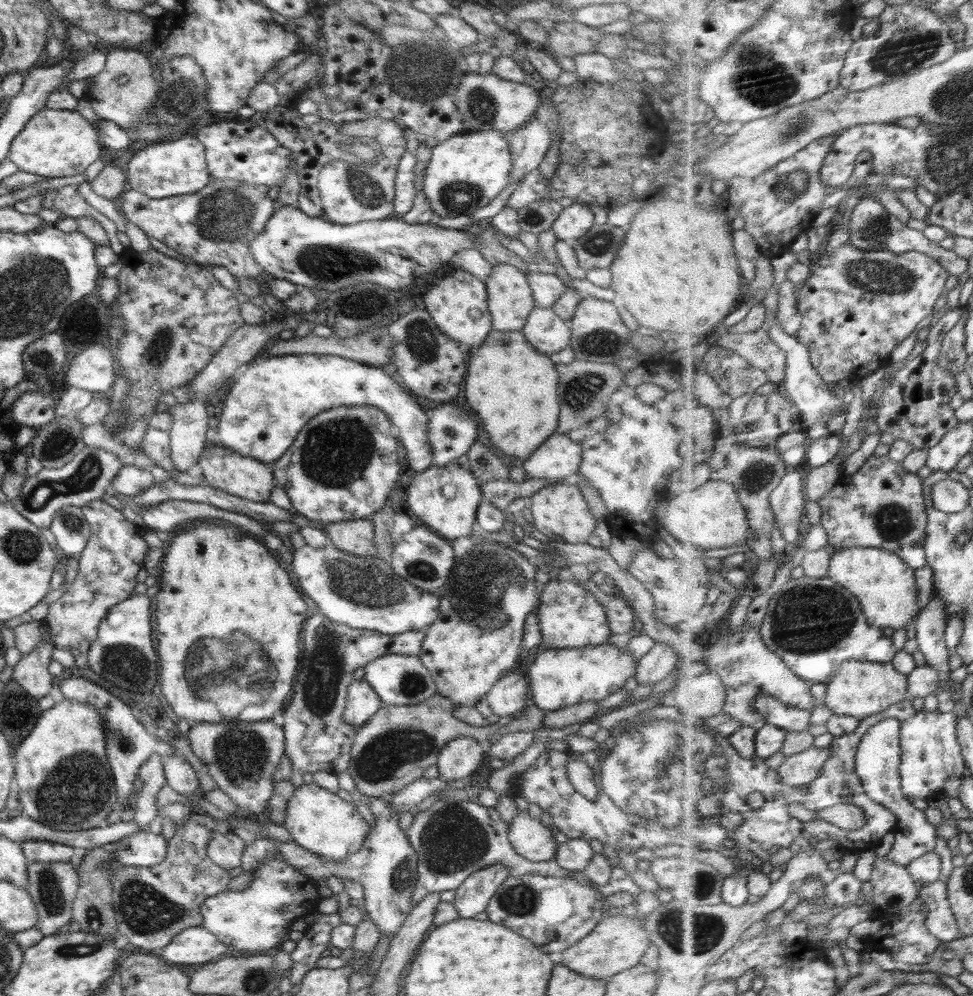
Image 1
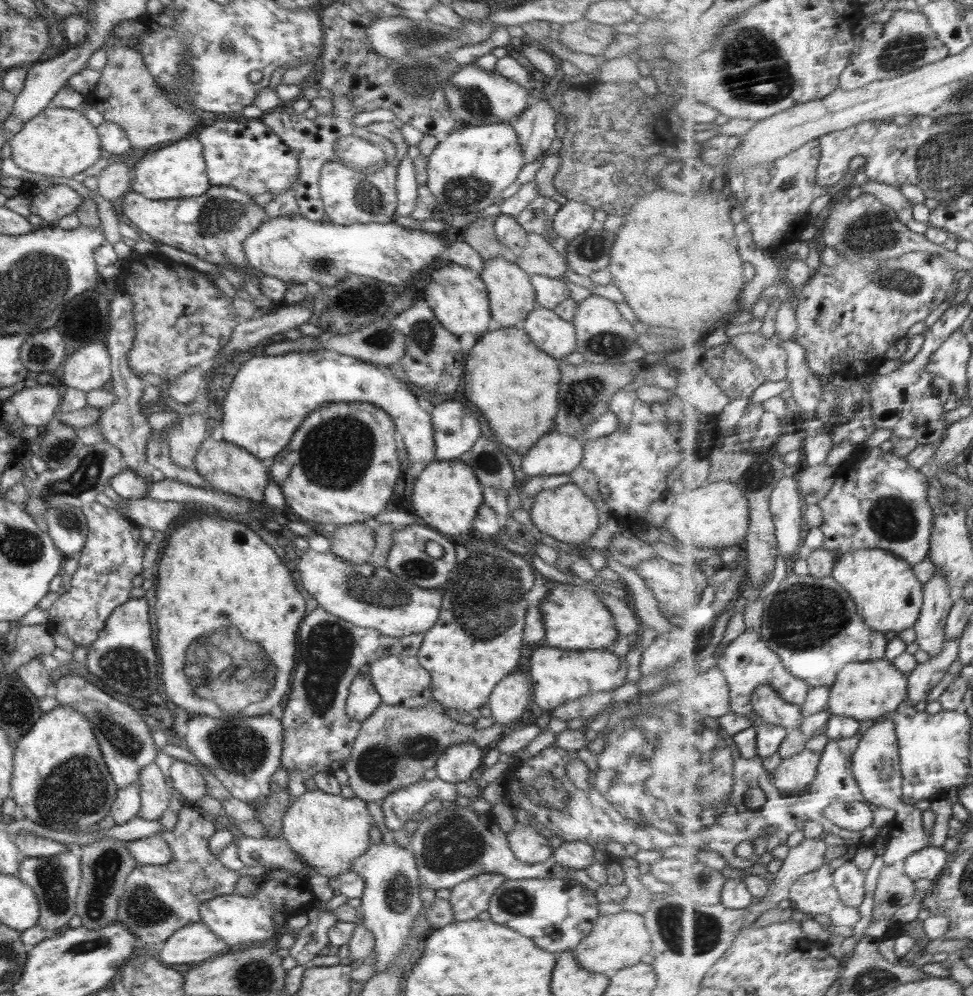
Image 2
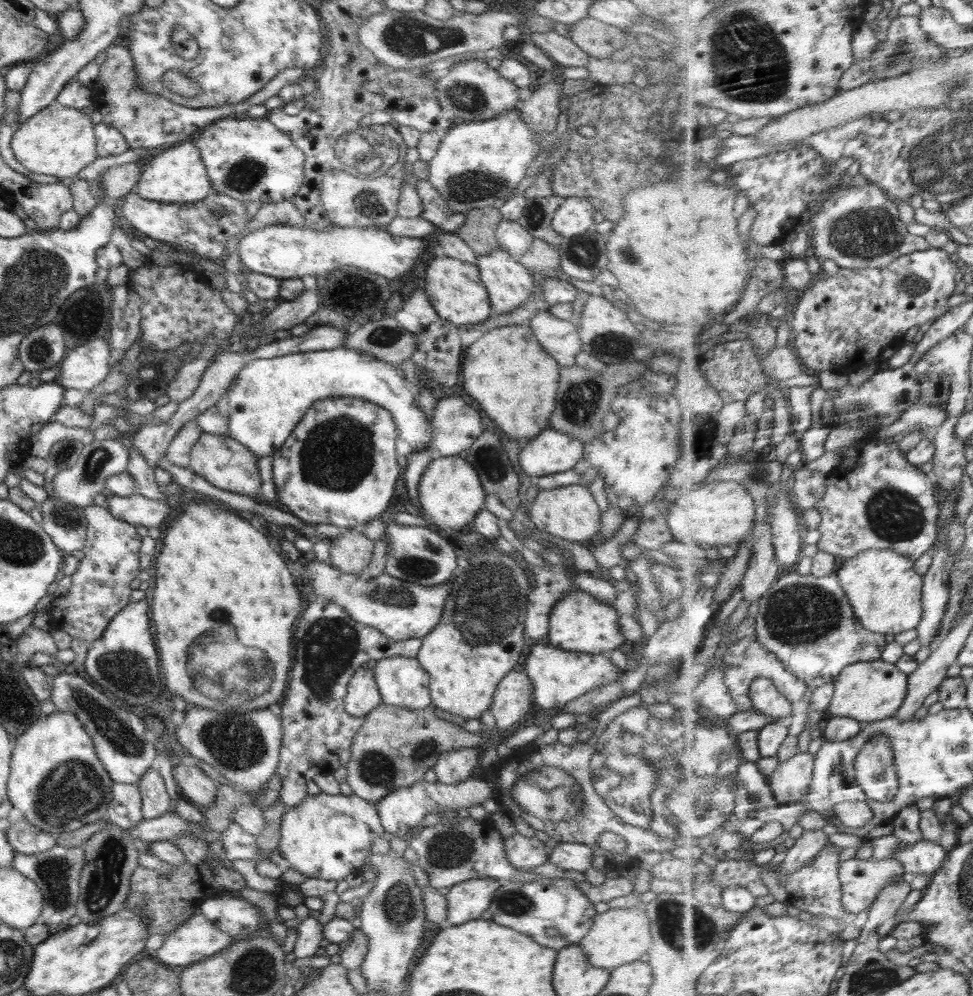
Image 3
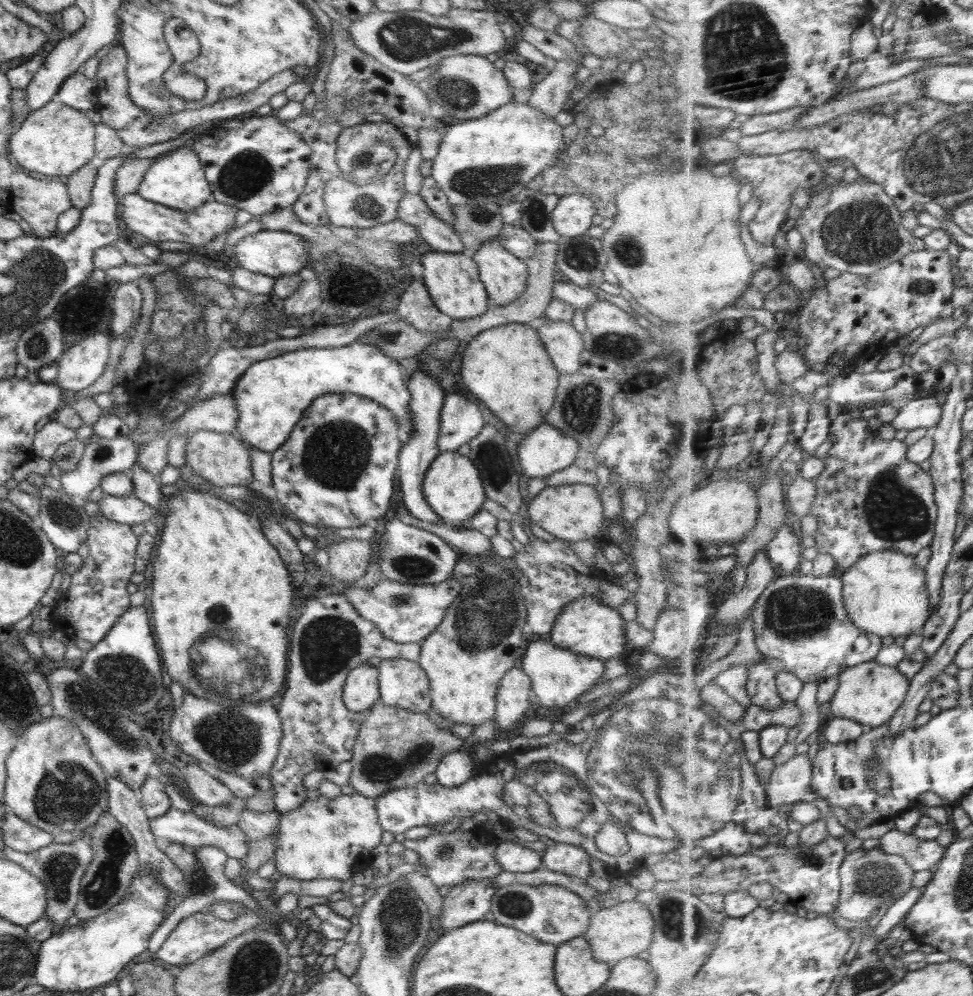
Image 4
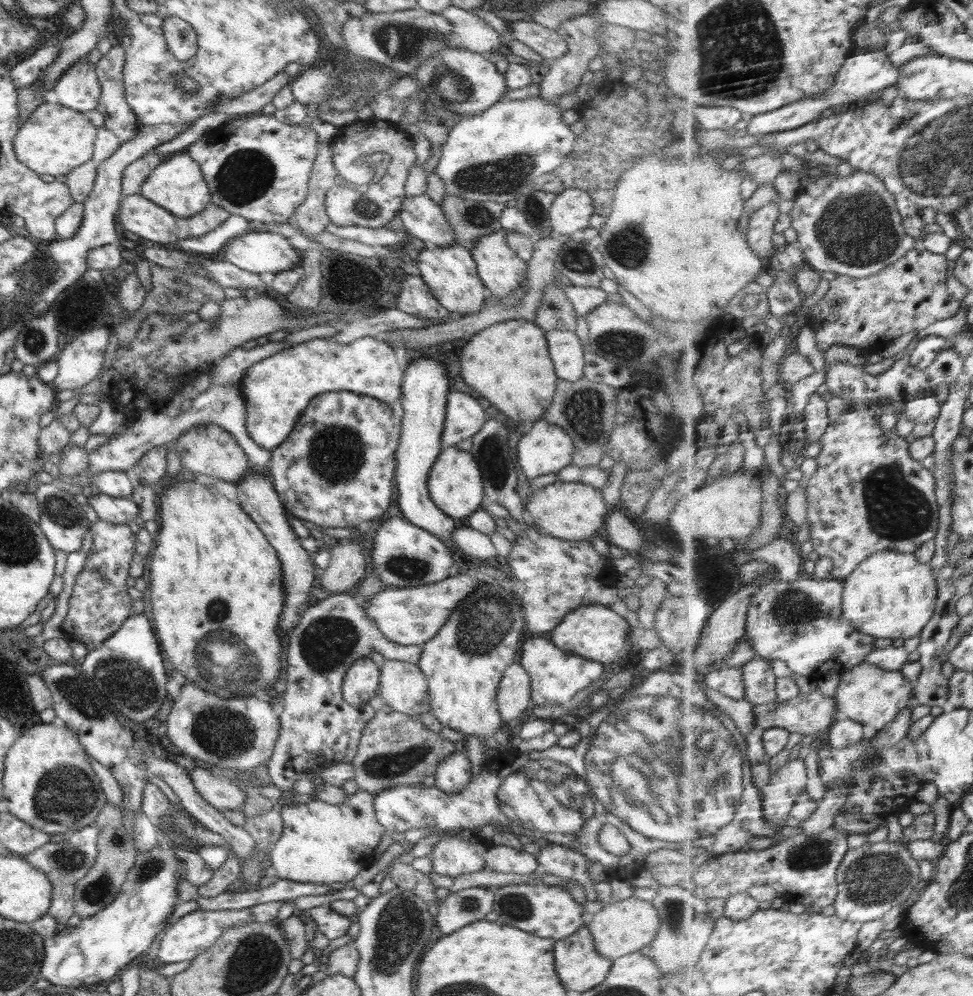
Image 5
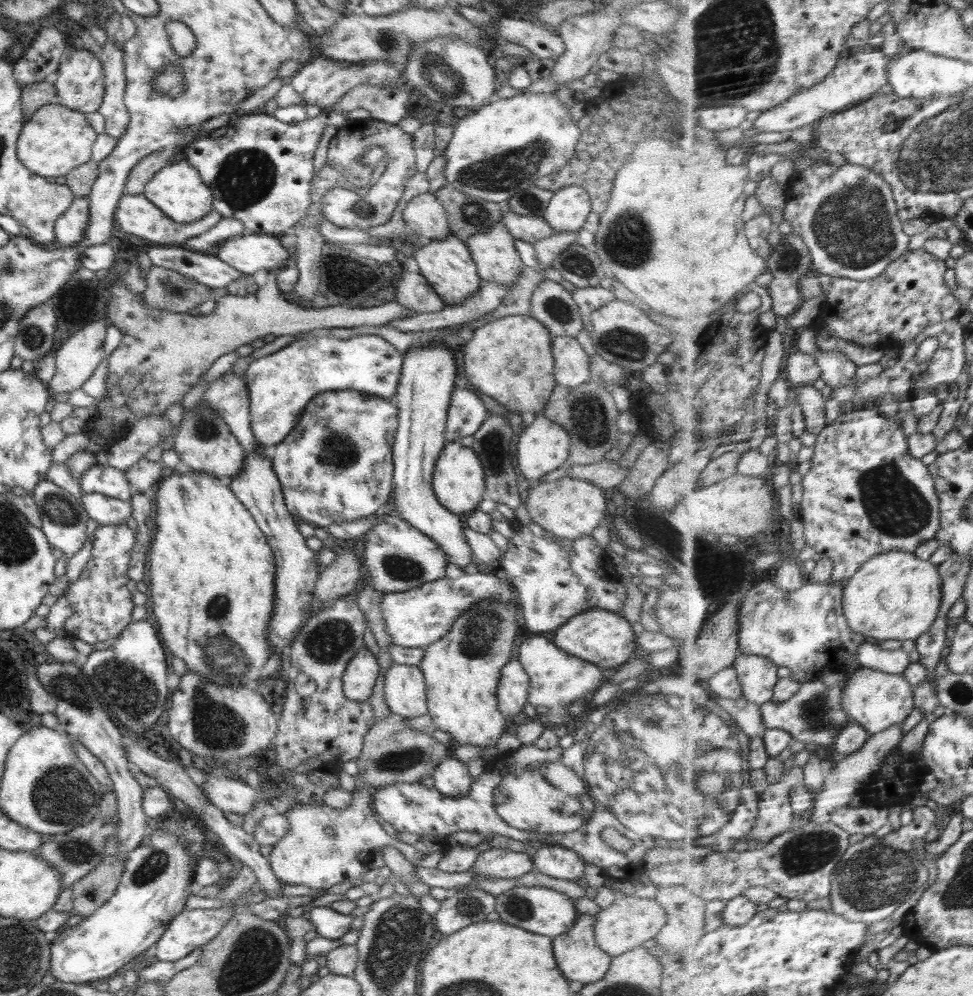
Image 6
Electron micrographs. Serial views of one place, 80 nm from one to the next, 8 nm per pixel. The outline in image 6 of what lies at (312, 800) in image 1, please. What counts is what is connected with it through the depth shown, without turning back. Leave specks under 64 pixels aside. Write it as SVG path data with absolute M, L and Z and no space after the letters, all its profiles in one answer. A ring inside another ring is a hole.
M366 786L353 791L352 795L351 804L344 809L334 809L326 804L298 804L285 812L288 832L273 845L268 858L280 882L327 892L334 884L346 880L354 883L356 878L364 875L368 862L374 858L372 850L387 846L402 850L402 846L406 846L403 841L388 836L376 821ZM328 828L330 832L326 832Z

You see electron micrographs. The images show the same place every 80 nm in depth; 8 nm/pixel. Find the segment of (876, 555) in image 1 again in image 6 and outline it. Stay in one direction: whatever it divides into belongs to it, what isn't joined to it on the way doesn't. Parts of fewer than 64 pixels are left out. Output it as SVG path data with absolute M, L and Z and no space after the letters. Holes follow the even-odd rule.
M896 549L879 555L863 565L845 586L845 611L850 627L876 640L918 641L928 630L933 629L934 623L940 618L945 585L940 566L918 558L914 552Z

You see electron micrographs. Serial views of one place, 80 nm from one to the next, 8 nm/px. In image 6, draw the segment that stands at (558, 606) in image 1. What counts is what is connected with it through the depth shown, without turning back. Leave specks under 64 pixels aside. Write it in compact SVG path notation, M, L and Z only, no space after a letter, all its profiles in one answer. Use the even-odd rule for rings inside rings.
M590 608L568 619L555 632L556 636L552 636L552 641L560 650L599 665L603 670L617 668L625 663L638 646L632 625L620 614L604 609Z

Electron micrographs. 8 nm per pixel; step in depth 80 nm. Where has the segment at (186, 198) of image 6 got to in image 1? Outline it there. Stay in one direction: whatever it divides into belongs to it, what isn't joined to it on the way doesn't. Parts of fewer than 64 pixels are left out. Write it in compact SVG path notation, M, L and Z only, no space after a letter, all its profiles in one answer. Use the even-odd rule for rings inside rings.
M192 134L190 138L184 136L148 145L148 148L136 152L128 162L128 186L150 198L194 194L202 190L212 179L205 157L204 146Z

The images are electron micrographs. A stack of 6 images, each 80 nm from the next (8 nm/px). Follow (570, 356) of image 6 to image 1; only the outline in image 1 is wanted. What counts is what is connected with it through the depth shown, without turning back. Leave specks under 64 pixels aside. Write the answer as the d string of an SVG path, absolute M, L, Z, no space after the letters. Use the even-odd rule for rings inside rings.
M534 307L521 330L526 340L541 353L552 355L569 346L571 328L552 309Z

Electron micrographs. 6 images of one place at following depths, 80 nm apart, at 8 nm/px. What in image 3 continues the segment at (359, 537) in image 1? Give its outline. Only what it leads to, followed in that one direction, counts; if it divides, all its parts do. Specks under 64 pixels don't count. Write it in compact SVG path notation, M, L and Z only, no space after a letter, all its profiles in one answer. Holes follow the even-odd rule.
M340 528L340 533L340 537L331 541L328 562L332 563L332 566L336 567L340 572L347 572L348 574L362 572L370 564L375 542L372 539L368 539L366 535L356 532L354 529Z

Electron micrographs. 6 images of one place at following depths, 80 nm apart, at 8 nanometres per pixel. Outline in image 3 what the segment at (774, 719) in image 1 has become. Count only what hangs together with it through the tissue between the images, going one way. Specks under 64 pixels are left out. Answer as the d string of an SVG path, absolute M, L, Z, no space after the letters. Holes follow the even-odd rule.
M758 677L751 688L753 705L764 714L789 721L795 711L794 703L777 687L774 679Z

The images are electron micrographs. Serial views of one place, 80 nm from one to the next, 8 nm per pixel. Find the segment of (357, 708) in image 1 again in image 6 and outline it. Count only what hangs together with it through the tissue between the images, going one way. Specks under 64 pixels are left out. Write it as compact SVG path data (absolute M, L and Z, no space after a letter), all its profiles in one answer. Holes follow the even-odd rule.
M362 645L349 660L343 674L343 691L351 701L368 702L376 684L379 664L368 647Z

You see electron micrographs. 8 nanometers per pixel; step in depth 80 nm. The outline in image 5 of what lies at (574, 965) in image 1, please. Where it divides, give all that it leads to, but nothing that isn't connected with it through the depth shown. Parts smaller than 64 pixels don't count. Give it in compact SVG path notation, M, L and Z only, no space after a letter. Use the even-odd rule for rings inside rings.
M634 896L625 900L614 900L594 914L594 918L587 925L591 932L595 949L611 962L624 955L638 951L646 951L654 940L660 926L657 908L650 902L640 900Z

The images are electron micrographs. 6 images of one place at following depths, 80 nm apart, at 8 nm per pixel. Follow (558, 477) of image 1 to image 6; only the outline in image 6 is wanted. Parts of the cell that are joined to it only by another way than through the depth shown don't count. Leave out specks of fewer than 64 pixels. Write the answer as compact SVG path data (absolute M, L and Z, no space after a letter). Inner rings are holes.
M541 413L536 414L532 424L522 431L513 458L518 462L519 472L522 472L530 483L537 483L547 472L569 463L569 454L570 437L566 429Z

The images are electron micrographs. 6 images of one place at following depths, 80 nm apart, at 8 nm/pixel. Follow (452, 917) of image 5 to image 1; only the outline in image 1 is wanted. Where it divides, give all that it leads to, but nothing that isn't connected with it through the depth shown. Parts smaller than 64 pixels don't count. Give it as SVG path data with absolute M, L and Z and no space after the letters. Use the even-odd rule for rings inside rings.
M493 864L470 874L456 889L453 905L459 918L474 918L484 912L495 890L511 874L505 864Z

